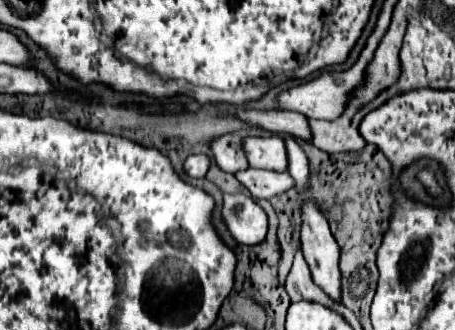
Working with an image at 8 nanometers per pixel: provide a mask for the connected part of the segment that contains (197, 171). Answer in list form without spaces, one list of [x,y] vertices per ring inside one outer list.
[[[200,154],[200,156],[190,156],[184,164],[184,170],[188,172],[188,176],[192,178],[204,178],[206,172],[210,168],[210,158],[206,154]]]

